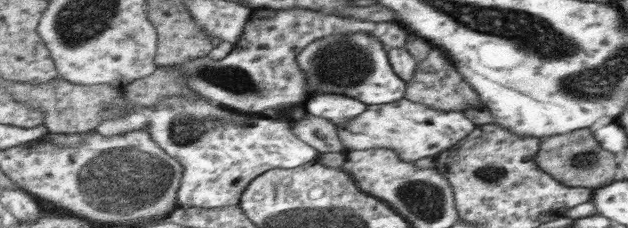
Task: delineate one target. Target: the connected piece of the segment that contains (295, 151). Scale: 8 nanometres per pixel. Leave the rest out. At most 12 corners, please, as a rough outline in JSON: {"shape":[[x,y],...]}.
{"shape":[[169,96],[147,130],[184,166],[178,206],[239,205],[318,160],[293,122]]}

